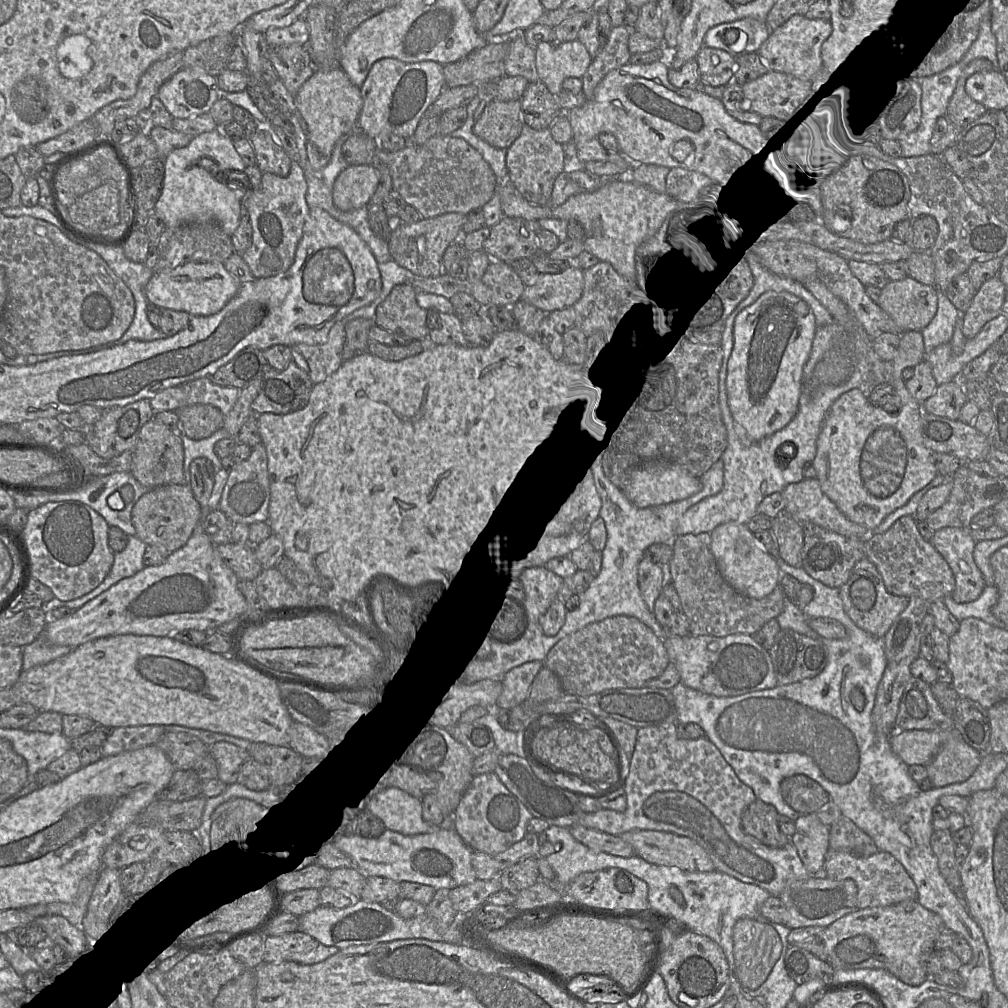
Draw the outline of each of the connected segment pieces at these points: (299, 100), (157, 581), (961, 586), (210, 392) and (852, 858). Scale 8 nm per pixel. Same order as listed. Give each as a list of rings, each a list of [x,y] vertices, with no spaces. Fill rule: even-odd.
[[[342,69],[319,70],[301,86],[294,96],[297,112],[307,125],[306,151],[311,166],[324,168],[331,159],[336,142],[358,128],[363,107],[360,88],[355,86]]]
[[[203,521],[196,525],[187,543],[168,554],[166,560],[157,566],[147,566],[135,575],[112,585],[94,599],[88,601],[71,615],[50,621],[42,633],[44,639],[55,646],[76,648],[98,638],[133,634],[138,636],[170,636],[183,630],[198,630],[206,633],[232,619],[241,616],[247,609],[247,601],[238,589],[239,579],[218,555],[216,545],[203,530]]]
[[[957,527],[941,528],[933,533],[931,539],[931,544],[954,575],[955,588],[951,597],[956,603],[976,600],[986,586],[973,558],[975,543],[967,528]]]
[[[204,377],[156,393],[150,399],[150,405],[156,413],[177,411],[195,404],[210,404],[220,409],[225,416],[233,408],[241,390],[217,385],[209,377]]]
[[[828,849],[823,876],[831,880],[853,880],[858,888],[857,909],[886,907],[903,901],[917,900],[917,887],[904,866],[891,854],[877,852],[869,857]]]

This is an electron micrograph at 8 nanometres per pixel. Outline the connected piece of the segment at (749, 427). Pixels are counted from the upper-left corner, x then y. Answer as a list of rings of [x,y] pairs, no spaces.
[[[767,291],[735,318],[733,349],[728,361],[726,391],[735,422],[745,433],[746,443],[758,442],[789,424],[798,411],[801,379],[817,330],[810,306],[788,292]]]

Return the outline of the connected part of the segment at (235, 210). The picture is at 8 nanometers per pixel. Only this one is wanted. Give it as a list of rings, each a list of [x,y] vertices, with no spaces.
[[[221,128],[200,134],[186,147],[171,151],[164,165],[163,188],[154,212],[166,228],[214,222],[232,236],[241,222],[241,200],[252,185],[245,173],[246,164]]]

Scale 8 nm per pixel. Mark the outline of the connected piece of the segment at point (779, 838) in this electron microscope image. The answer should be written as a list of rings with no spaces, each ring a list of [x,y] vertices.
[[[756,799],[741,815],[743,831],[771,848],[782,848],[790,843],[779,827],[779,813],[776,808]]]

